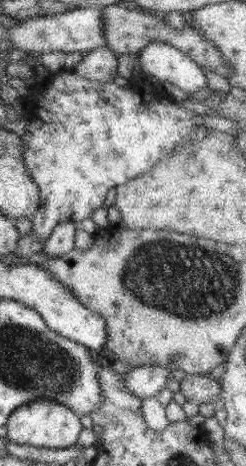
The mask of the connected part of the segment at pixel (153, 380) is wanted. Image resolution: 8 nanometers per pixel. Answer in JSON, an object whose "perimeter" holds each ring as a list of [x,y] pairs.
{"perimeter":[[[157,366],[133,367],[124,376],[125,385],[131,394],[139,399],[152,398],[167,387],[167,378],[172,377],[171,369]]]}

